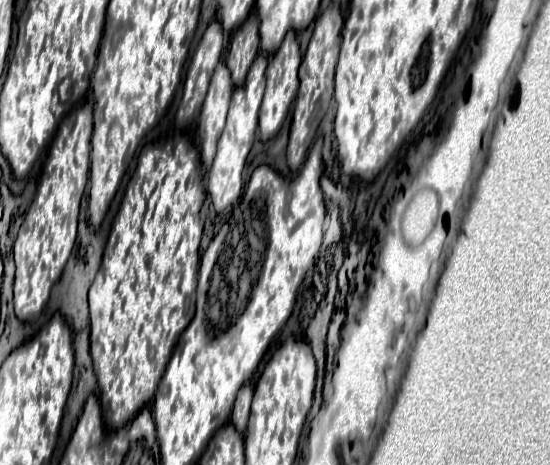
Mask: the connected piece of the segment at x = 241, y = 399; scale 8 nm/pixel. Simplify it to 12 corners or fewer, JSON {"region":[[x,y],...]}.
{"region":[[245,384],[231,412],[231,422],[245,432],[253,386]]}

